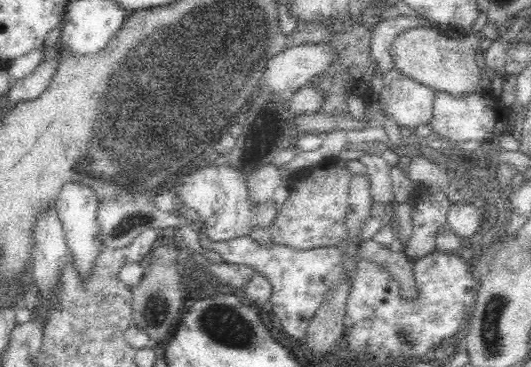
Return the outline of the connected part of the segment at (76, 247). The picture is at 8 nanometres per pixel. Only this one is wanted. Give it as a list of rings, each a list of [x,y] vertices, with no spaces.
[[[64,182],[54,204],[61,218],[65,230],[65,239],[70,251],[73,251],[74,258],[77,258],[77,266],[84,271],[90,270],[90,264],[94,262],[98,252],[102,252],[104,249],[94,239],[96,232],[98,232],[98,225],[96,225],[96,204],[98,204],[98,200],[98,194],[92,192],[90,186],[76,184],[76,182]]]

